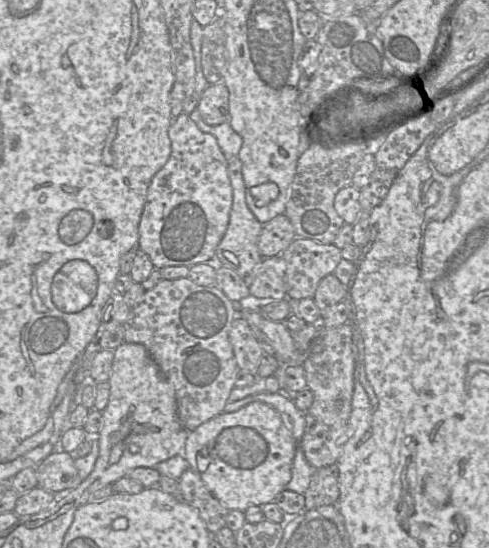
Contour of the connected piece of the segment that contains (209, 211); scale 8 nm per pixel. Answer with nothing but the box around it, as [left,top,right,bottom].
[138,113,233,269]

